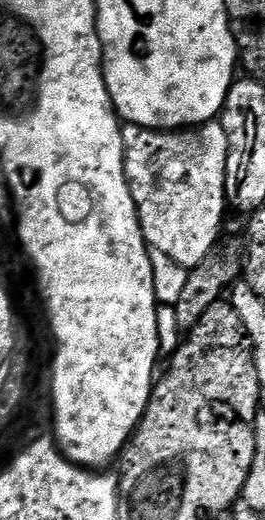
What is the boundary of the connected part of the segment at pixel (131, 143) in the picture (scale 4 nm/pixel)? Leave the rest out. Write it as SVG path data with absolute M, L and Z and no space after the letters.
M210 122L195 128L156 132L153 128L125 124L121 137L127 182L146 244L152 250L163 250L167 258L175 258L179 266L199 267L218 247L217 235L227 211L228 138L224 126Z

